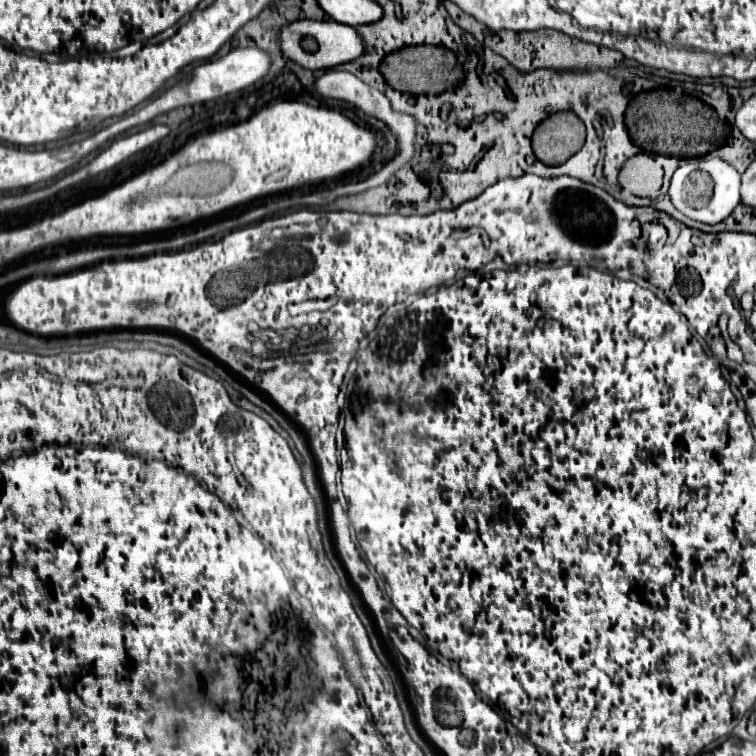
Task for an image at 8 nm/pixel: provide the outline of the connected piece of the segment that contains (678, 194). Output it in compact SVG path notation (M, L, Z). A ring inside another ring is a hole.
M718 157L686 159L676 169L670 181L668 195L672 197L672 203L676 205L676 209L680 209L690 219L714 225L724 221L740 203L740 185L742 185L742 175L724 159L718 159Z

